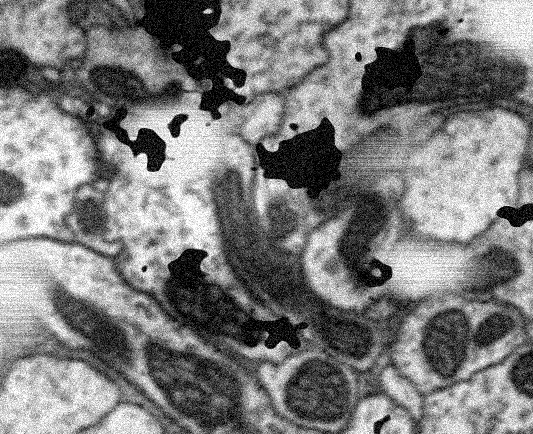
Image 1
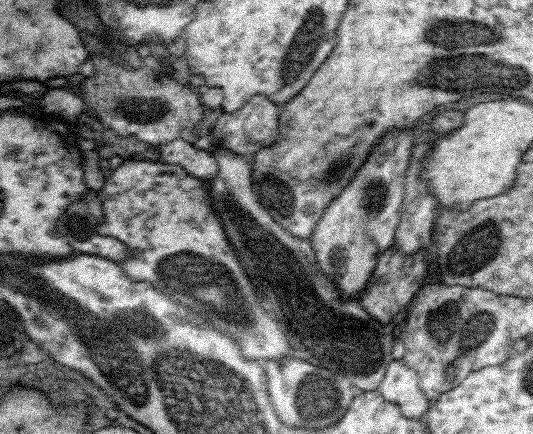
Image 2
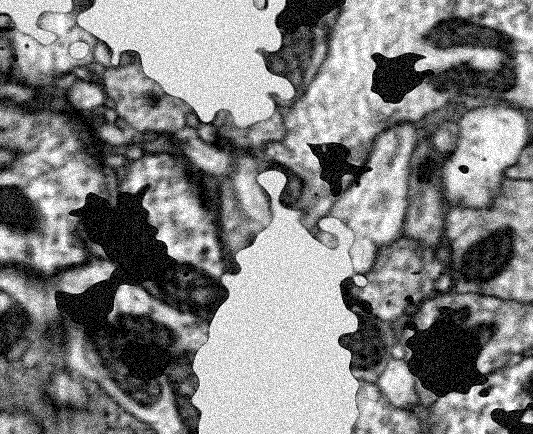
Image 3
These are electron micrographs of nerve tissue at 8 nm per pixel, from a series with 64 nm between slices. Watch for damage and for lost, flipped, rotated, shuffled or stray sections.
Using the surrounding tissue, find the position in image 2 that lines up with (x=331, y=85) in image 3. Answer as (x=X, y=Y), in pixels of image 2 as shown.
(x=334, y=79)

